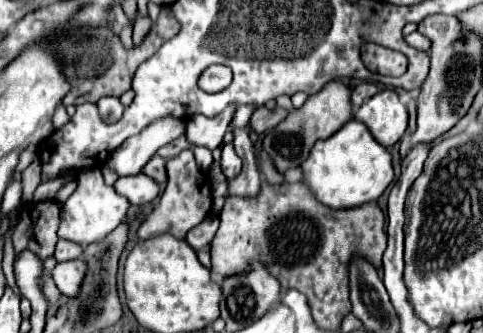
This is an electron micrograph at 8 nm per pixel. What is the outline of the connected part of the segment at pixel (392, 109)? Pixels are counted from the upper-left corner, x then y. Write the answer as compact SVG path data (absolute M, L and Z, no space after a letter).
M391 88L381 90L373 98L369 98L357 110L355 118L363 122L373 138L385 148L397 144L407 130L407 108Z

